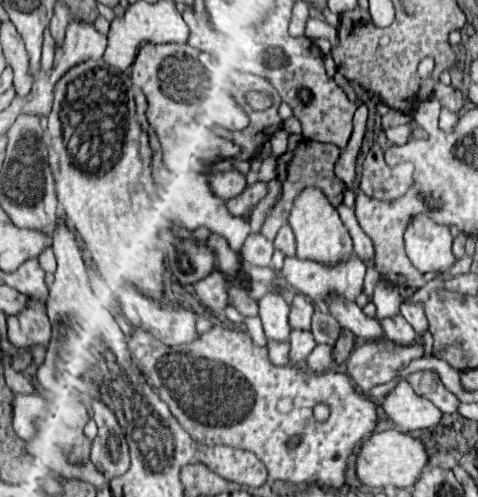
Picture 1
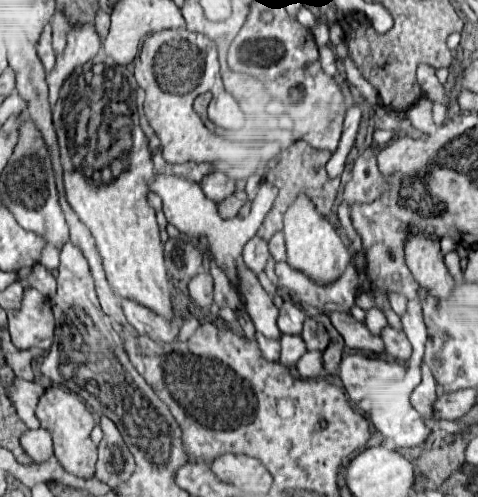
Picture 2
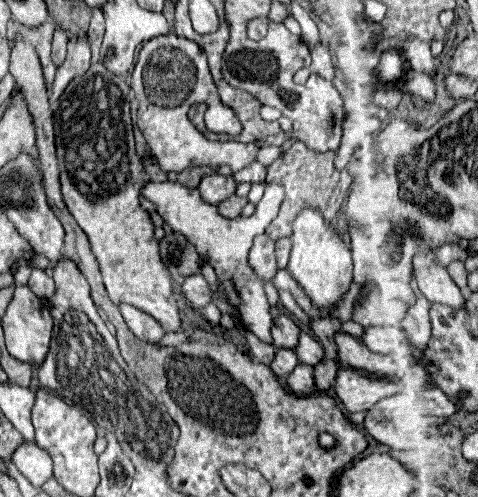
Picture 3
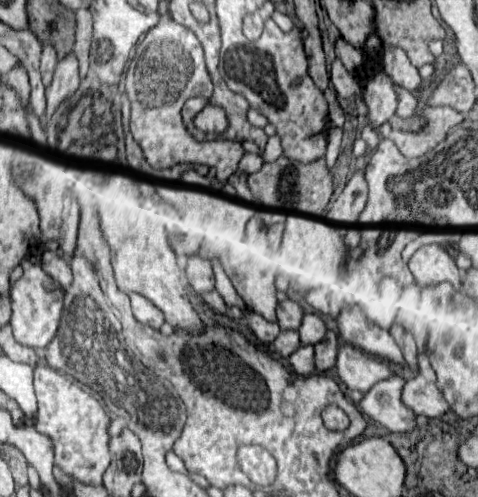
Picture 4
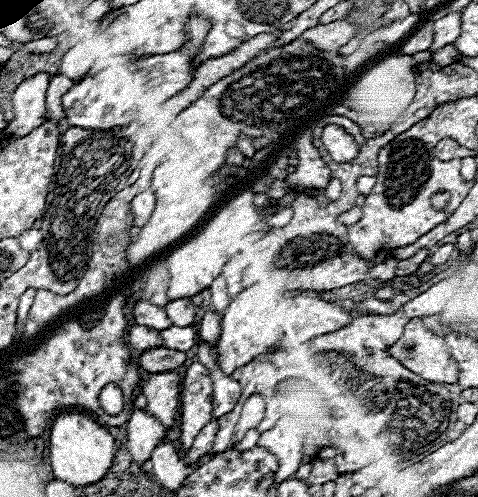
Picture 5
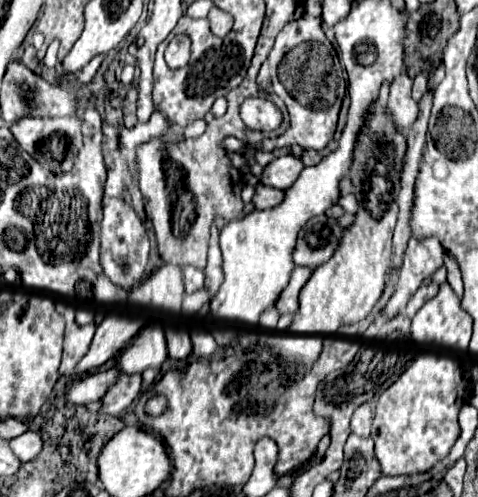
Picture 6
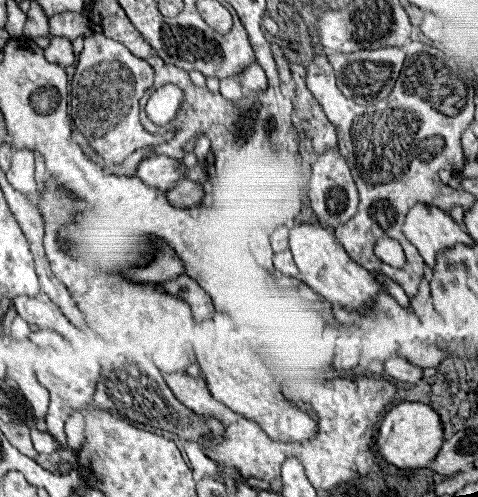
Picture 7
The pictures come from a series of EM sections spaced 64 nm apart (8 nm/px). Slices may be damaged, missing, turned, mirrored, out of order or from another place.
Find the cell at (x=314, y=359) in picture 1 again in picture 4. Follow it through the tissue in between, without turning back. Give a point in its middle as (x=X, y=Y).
(x=302, y=361)

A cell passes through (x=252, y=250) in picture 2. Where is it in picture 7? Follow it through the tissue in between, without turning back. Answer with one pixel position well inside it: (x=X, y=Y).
(x=283, y=262)

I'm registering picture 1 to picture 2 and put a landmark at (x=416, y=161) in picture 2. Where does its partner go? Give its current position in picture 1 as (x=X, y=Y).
(x=424, y=158)

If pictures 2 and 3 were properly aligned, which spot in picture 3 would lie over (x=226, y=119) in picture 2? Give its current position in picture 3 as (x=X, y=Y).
(x=226, y=129)

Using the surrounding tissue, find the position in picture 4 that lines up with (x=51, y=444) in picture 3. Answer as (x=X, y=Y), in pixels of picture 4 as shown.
(x=57, y=425)

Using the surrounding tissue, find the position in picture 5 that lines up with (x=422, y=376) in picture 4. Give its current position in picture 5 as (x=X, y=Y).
(x=190, y=463)

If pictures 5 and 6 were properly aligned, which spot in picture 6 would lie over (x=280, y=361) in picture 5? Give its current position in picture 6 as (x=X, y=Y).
(x=111, y=289)

